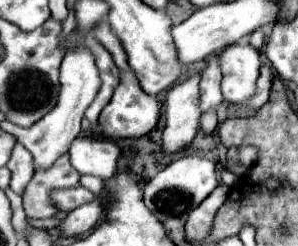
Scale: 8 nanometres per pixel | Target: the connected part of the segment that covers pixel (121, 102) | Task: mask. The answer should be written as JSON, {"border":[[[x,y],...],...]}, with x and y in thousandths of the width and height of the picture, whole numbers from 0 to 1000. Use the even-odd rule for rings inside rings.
{"border":[[[419,293],[419,301],[406,301],[406,341],[393,350],[372,415],[346,439],[332,496],[312,528],[319,528],[319,545],[339,545],[372,569],[466,561],[520,520],[520,504],[534,488],[534,439],[540,439],[540,423],[527,398],[487,390],[487,374],[473,374],[473,350],[466,350],[460,317],[446,309],[446,293]]]}

